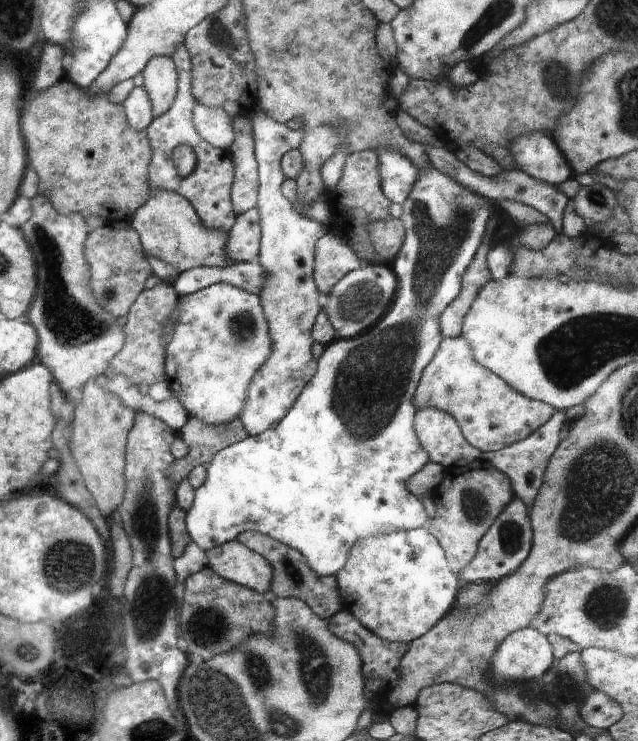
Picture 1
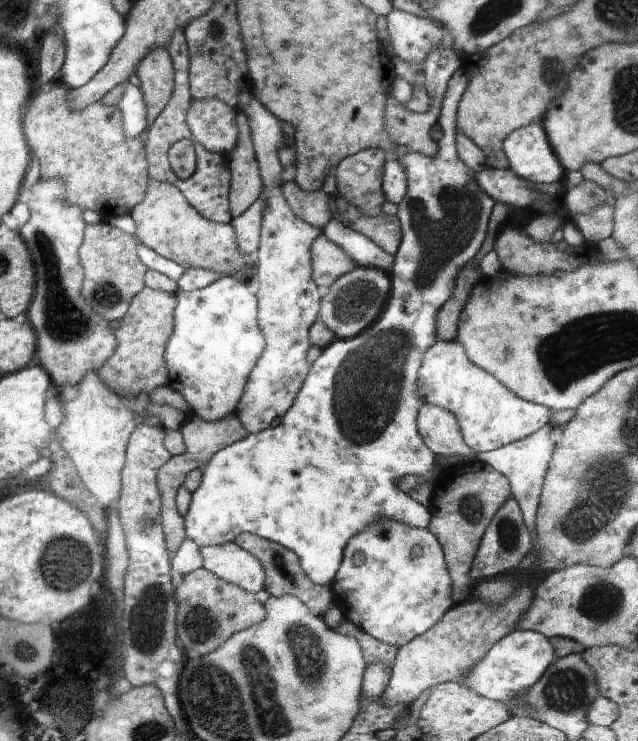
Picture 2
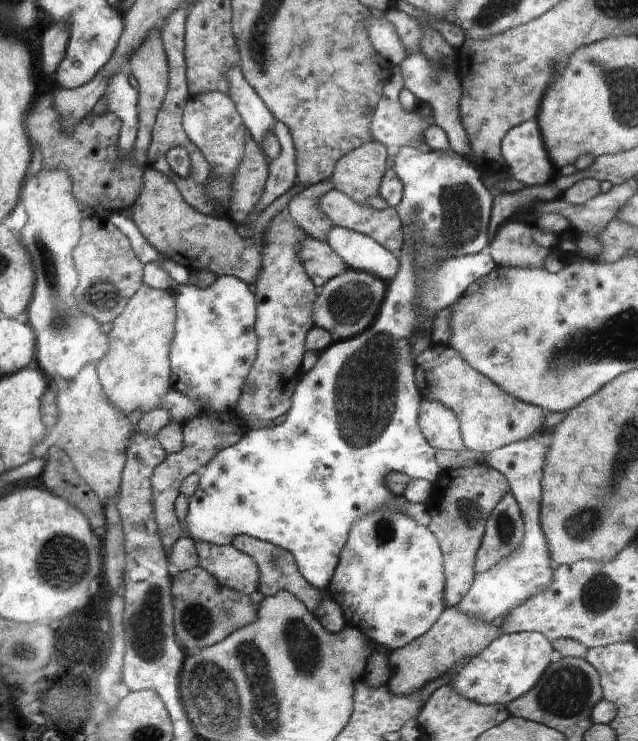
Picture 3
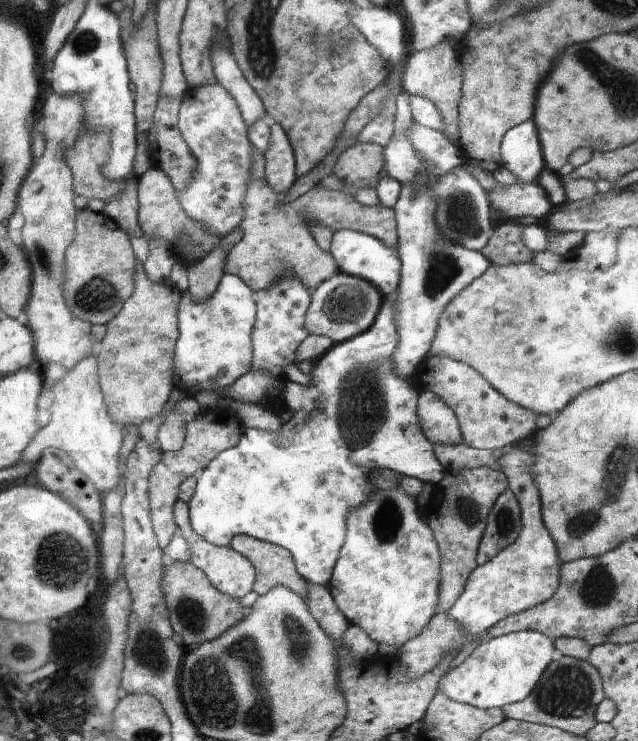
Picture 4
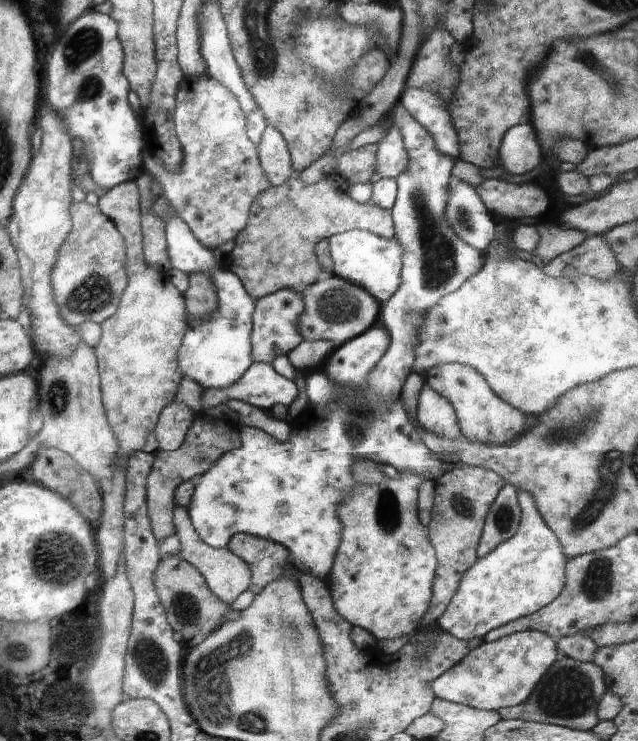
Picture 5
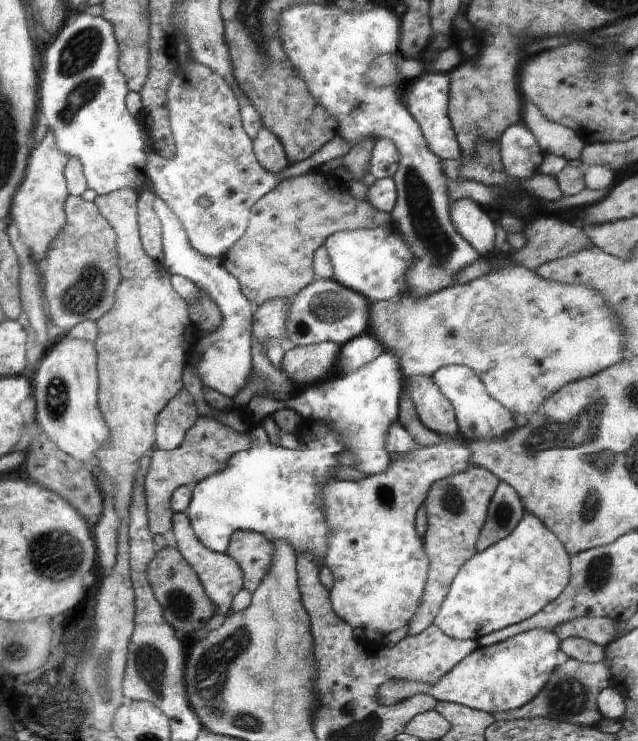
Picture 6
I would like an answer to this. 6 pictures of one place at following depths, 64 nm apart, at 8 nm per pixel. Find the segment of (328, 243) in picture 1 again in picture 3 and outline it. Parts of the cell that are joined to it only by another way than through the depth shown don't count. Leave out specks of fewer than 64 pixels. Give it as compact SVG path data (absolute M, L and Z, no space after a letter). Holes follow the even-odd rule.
M310 235L300 244L298 256L317 290L334 276L349 270L327 242L320 242Z

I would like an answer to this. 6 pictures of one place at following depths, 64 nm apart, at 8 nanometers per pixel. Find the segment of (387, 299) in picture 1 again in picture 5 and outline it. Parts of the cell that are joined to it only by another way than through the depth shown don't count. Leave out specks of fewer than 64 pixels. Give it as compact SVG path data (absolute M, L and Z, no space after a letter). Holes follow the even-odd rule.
M323 276L302 293L304 312L296 322L296 330L302 340L328 340L337 347L364 334L380 318L382 304L370 296L362 286L338 278Z

